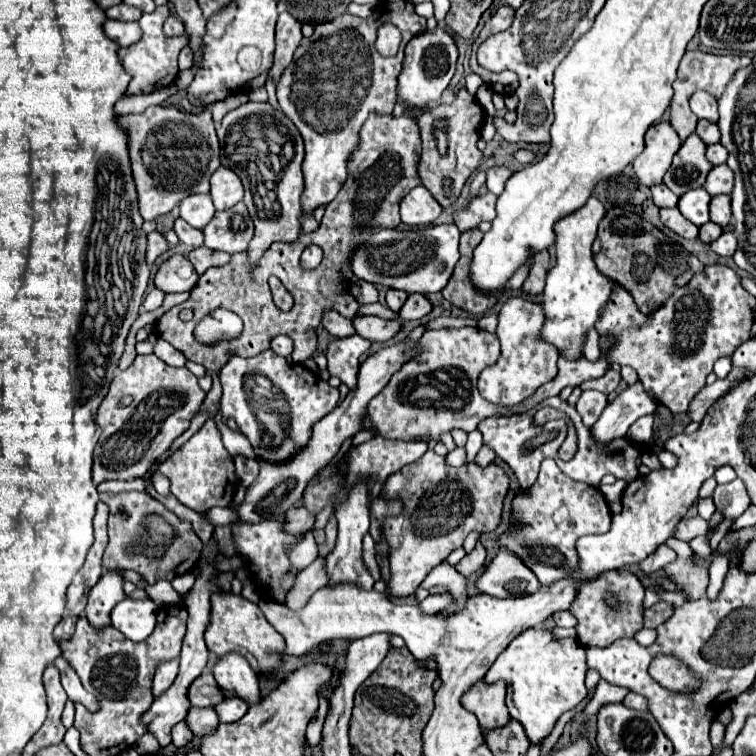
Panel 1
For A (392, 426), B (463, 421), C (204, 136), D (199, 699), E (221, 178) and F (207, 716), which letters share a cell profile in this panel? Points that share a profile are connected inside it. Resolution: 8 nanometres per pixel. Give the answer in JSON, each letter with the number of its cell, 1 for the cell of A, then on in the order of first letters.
{"A":1,"B":1,"C":2,"D":3,"E":4,"F":5}

